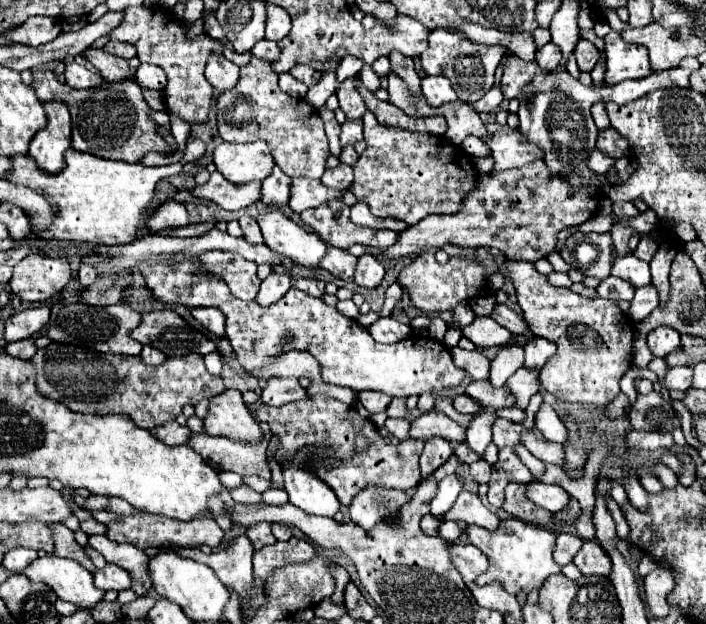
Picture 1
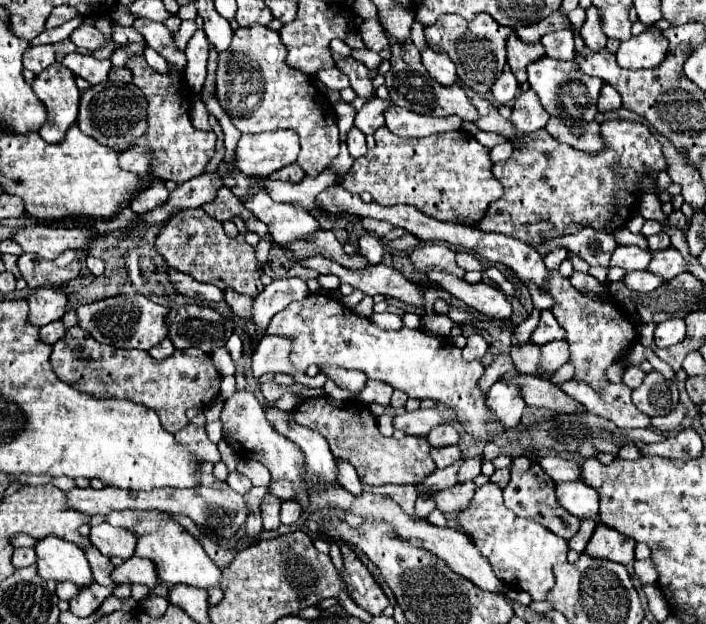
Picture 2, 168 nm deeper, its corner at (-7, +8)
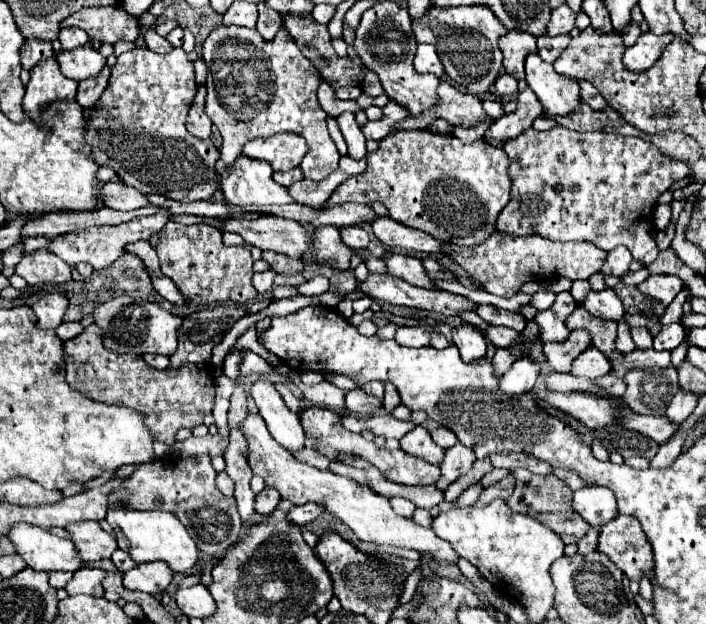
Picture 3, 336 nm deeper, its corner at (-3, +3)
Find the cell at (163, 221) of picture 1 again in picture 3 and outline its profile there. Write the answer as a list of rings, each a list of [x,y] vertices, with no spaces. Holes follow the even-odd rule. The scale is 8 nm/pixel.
[[[109,181],[101,187],[101,197],[107,207],[117,211],[133,211],[149,205],[145,193],[135,187],[127,187],[123,181]]]

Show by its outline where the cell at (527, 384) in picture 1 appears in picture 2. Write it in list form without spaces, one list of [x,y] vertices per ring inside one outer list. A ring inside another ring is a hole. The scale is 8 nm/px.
[[[555,340],[541,346],[541,370],[545,372],[543,378],[559,370],[565,362],[569,362],[569,346],[565,340]]]

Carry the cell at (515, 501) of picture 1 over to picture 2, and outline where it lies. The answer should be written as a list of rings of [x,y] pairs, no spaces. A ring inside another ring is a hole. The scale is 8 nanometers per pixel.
[[[523,456],[513,458],[513,462],[511,462],[511,482],[503,490],[503,498],[505,498],[505,506],[509,510],[513,510],[517,516],[535,520],[535,522],[543,524],[553,534],[557,534],[565,540],[571,540],[579,530],[581,520],[575,518],[573,514],[569,514],[565,508],[561,508],[557,504],[555,482],[541,470],[541,466],[537,462],[531,462],[529,458],[523,458]]]

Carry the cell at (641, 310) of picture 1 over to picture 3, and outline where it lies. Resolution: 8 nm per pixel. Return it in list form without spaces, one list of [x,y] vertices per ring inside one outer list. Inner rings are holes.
[[[665,249],[665,251],[659,251],[659,257],[651,265],[647,265],[647,271],[663,273],[663,275],[677,275],[681,267],[683,267],[683,261],[675,257],[673,249]]]

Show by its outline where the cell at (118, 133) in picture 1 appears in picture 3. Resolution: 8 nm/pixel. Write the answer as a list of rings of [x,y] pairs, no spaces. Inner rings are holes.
[[[29,39],[21,47],[21,65],[27,71],[31,71],[41,59],[49,59],[49,57],[53,57],[53,47],[51,47],[49,41]]]

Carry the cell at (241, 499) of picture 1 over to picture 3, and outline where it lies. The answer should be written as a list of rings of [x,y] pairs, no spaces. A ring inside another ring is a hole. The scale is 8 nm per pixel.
[[[225,471],[217,475],[217,487],[219,487],[219,491],[221,491],[223,495],[227,495],[227,497],[231,497],[233,491],[235,491],[235,483],[233,483],[233,479],[231,479]]]

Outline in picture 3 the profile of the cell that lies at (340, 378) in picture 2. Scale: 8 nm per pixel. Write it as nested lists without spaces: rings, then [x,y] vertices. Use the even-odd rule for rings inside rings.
[[[355,387],[353,391],[349,391],[345,399],[347,399],[347,409],[351,415],[367,415],[381,409],[381,401],[367,395],[361,387]]]

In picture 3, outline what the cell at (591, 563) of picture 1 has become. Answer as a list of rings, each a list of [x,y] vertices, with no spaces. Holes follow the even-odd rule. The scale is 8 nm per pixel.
[[[617,515],[601,527],[597,551],[607,555],[629,579],[641,579],[641,575],[653,577],[651,545],[639,521],[631,515]]]

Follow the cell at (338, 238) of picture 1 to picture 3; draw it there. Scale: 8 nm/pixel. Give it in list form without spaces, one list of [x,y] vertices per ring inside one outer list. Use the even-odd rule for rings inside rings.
[[[381,217],[371,223],[373,235],[389,249],[401,249],[405,253],[437,253],[439,241],[431,235],[411,229],[407,225],[401,225],[393,221],[391,217]]]

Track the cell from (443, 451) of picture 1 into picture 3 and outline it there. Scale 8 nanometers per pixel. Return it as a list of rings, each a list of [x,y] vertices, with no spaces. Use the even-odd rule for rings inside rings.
[[[437,427],[437,429],[433,429],[433,431],[431,431],[431,437],[433,437],[433,441],[435,441],[439,447],[443,447],[443,449],[449,449],[451,445],[457,443],[457,437],[455,437],[453,431],[447,429],[447,427]]]

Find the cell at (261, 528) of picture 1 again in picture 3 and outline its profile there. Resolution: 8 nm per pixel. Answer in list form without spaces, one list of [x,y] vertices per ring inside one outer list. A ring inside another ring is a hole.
[[[265,487],[259,495],[257,495],[257,499],[255,499],[255,511],[259,513],[259,515],[271,515],[273,511],[275,511],[275,507],[279,505],[279,501],[281,501],[281,495],[275,491],[275,489],[271,489],[271,487]]]

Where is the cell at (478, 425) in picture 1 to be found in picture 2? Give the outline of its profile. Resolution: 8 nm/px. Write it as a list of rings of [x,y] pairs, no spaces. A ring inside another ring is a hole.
[[[497,380],[487,398],[487,408],[497,416],[497,420],[505,426],[511,428],[515,426],[525,410],[525,400],[521,396],[519,386],[515,386],[511,380]]]

